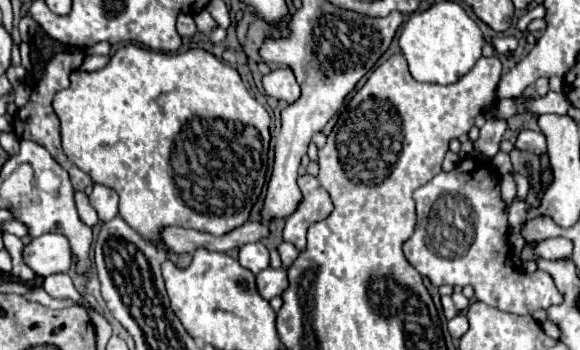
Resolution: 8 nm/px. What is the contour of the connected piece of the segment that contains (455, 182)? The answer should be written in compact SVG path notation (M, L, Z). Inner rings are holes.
M465 158L453 172L441 172L417 188L417 226L403 246L407 262L433 286L473 286L477 300L511 314L531 314L561 304L563 296L547 272L527 274L505 266L509 226L499 198L499 182L499 174L491 172L487 162Z

